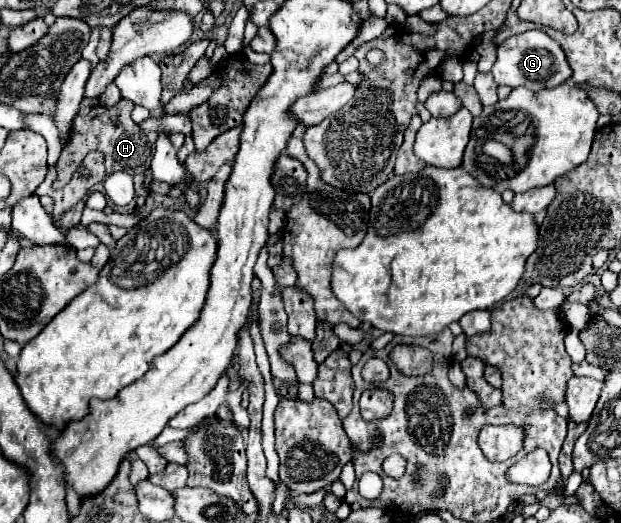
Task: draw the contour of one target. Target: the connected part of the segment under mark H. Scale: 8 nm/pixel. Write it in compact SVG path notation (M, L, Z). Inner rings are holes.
M121 99L115 107L105 107L105 105L95 105L91 107L91 111L87 115L77 115L75 117L75 143L71 143L71 147L67 147L67 151L61 153L59 163L57 163L57 179L53 183L53 189L63 189L69 181L71 175L77 169L77 161L83 161L83 157L89 151L101 151L105 155L105 165L107 165L107 173L115 173L115 171L125 171L129 175L133 175L135 179L135 195L143 195L147 197L147 189L145 189L145 171L149 169L153 151L155 151L155 139L157 133L145 133L141 131L141 127L137 123L133 123L131 119L131 111L133 111L135 103ZM115 115L121 117L119 127L111 127L111 119L115 119Z

